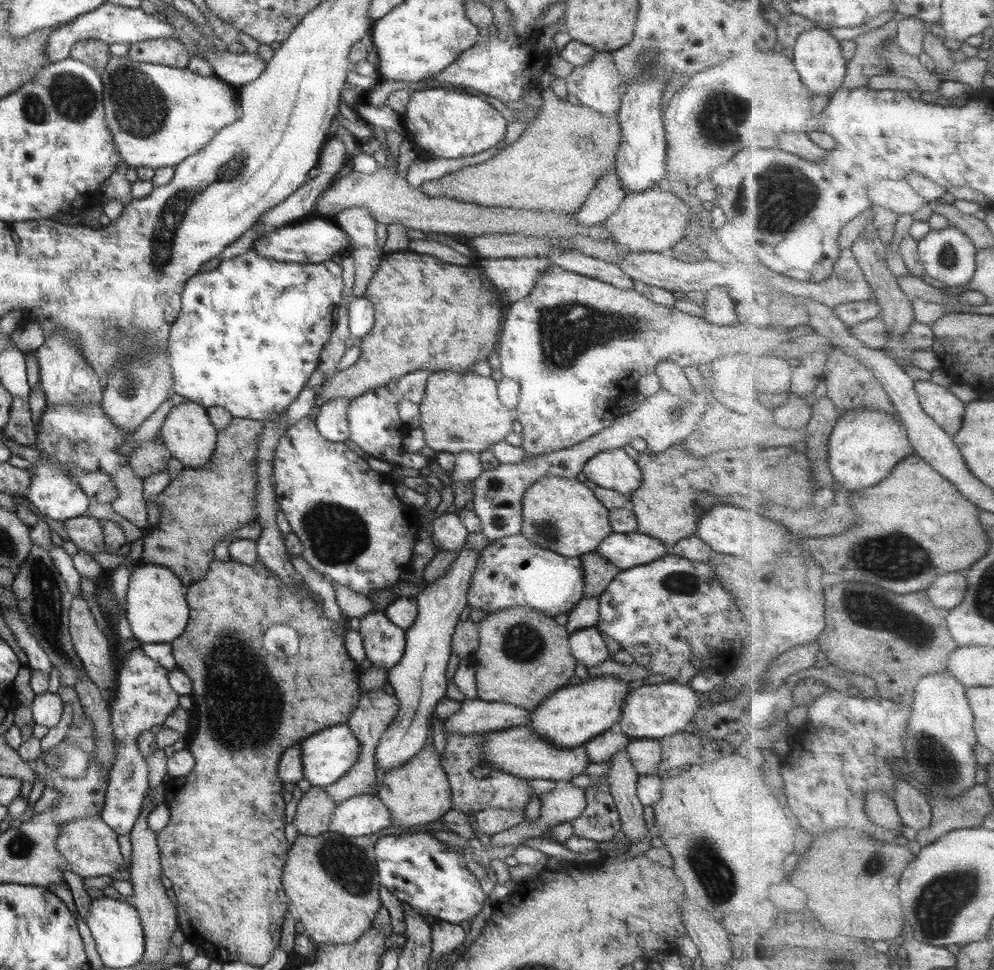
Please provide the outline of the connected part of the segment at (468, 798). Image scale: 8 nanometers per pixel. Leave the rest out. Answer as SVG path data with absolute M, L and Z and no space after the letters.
M488 733L470 734L470 736L462 736L462 734L448 734L446 755L441 761L444 771L446 771L447 779L450 783L452 791L452 810L460 810L467 815L471 812L478 812L480 810L488 808L504 808L505 810L522 810L528 805L528 801L532 797L537 796L532 790L532 786L528 784L528 779L520 778L520 776L514 776L514 774L508 774L508 772L502 772L493 765L488 765L485 761L481 760L481 741Z

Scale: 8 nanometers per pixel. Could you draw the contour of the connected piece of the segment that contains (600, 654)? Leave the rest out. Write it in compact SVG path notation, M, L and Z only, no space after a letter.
M596 627L576 630L569 634L568 640L576 662L582 662L586 668L602 664L611 654Z

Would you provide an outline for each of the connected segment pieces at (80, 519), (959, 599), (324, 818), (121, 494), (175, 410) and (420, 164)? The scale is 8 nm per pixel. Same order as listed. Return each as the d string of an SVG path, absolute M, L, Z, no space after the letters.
M88 514L64 520L64 528L68 538L88 554L98 554L105 551L102 524Z
M956 571L938 576L928 591L934 606L952 610L963 604L969 588L970 582L967 572Z
M310 786L297 804L298 810L293 821L297 834L316 836L327 832L336 805L324 787Z
M129 462L122 463L109 476L118 490L118 497L111 502L113 509L140 530L144 530L148 524L148 511L144 500L143 480L137 478Z
M184 401L174 405L160 429L164 445L168 447L170 456L177 458L184 467L202 467L212 458L216 448L217 430L210 421L206 407L196 404L194 401Z
M488 150L464 158L435 158L424 160L420 157L408 167L406 181L415 188L427 180L438 179L450 172L458 171L466 166L480 164L491 158Z

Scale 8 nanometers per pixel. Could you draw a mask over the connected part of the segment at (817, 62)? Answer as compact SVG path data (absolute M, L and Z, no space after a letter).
M818 26L802 33L798 39L797 46L791 52L804 82L812 89L814 94L836 94L846 83L850 61L844 55L842 41L832 31Z

